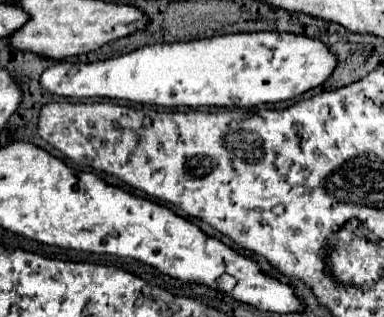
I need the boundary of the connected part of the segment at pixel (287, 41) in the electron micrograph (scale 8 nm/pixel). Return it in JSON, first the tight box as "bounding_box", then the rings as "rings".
{"bounding_box":[40,32,338,108],"rings":[[[248,32],[248,34],[226,34],[192,42],[174,42],[174,44],[152,44],[138,48],[130,54],[98,60],[90,64],[82,62],[58,62],[50,66],[40,84],[52,94],[66,98],[110,98],[110,100],[128,100],[138,104],[156,104],[162,108],[174,106],[226,106],[226,108],[250,108],[258,104],[286,102],[302,96],[304,92],[320,86],[334,72],[338,58],[330,54],[324,42],[316,38],[296,36],[290,32]]]}

